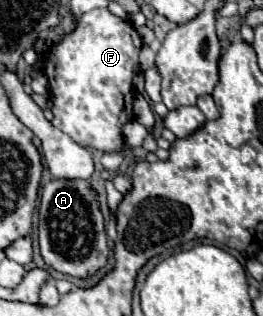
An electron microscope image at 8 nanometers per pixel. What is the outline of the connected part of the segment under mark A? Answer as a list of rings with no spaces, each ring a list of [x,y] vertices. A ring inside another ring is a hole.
[[[51,179],[41,193],[39,247],[43,261],[57,273],[87,279],[109,261],[105,219],[97,203],[97,191],[85,179]]]

